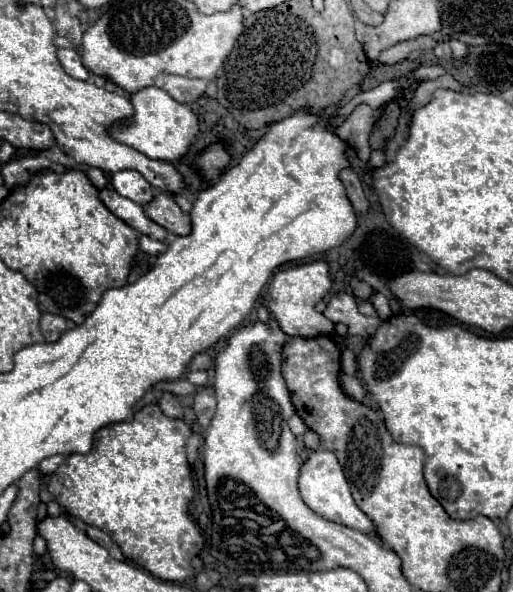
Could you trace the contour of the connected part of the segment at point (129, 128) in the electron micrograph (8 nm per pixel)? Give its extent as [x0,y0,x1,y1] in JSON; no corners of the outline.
[108,87,198,161]

